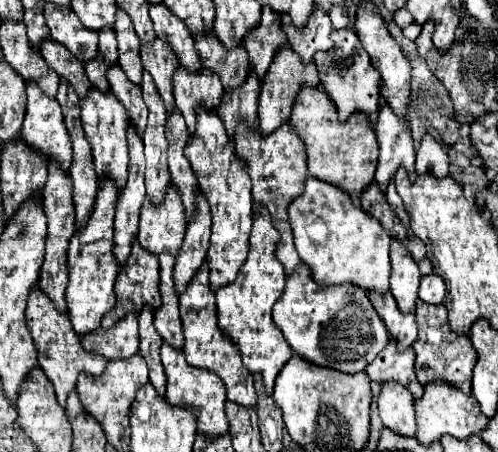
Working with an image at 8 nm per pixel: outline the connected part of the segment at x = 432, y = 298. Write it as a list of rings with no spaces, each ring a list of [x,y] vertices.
[[[434,272],[428,276],[422,276],[420,282],[420,298],[428,304],[442,304],[446,288],[444,288],[444,280],[440,276],[436,276]]]

